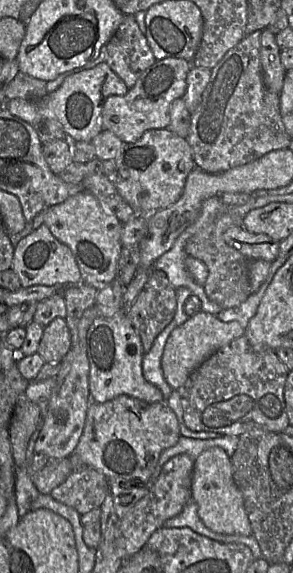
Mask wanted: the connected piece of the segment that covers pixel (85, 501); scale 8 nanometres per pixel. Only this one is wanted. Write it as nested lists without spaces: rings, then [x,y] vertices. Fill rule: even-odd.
[[[81,467],[74,470],[62,484],[54,488],[50,495],[56,501],[72,507],[80,515],[84,515],[101,507],[110,492],[109,489],[109,480],[104,474],[91,467]]]

